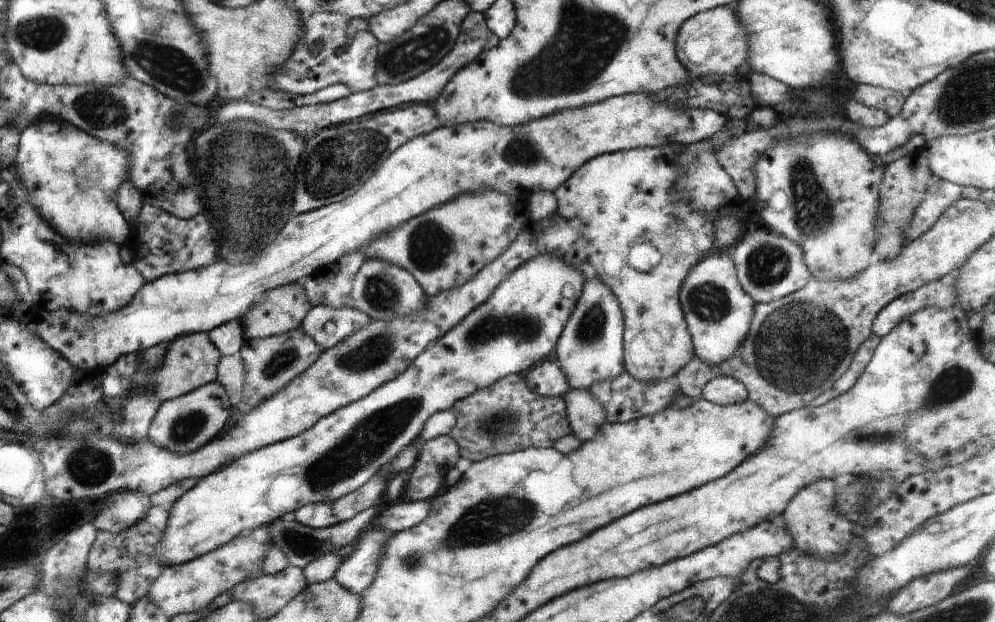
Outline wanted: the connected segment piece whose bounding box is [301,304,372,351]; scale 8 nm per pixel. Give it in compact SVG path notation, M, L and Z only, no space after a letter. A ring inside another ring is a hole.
M318 304L306 314L301 325L321 351L329 350L352 332L367 328L372 320L353 307L333 308Z

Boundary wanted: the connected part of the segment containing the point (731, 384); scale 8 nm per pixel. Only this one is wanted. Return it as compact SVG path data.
M716 376L706 382L701 399L720 405L734 405L747 400L747 391L736 378Z

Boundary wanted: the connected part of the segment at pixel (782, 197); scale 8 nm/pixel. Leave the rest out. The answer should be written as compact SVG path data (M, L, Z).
M818 132L818 134L802 134L800 138L780 138L770 148L760 154L758 162L754 162L754 196L758 206L758 216L762 216L760 224L786 236L802 248L802 255L811 277L818 280L836 280L836 278L854 278L858 272L870 265L870 255L877 244L877 213L879 210L879 191L882 185L886 167L880 156L865 152L851 137L836 135L832 132Z

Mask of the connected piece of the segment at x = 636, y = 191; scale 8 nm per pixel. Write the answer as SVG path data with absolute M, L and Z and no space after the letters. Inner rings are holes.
M684 146L643 147L616 153L605 153L582 164L562 187L554 190L557 213L566 218L575 230L588 238L587 262L596 270L621 307L624 316L624 368L640 382L658 382L675 379L677 373L695 356L692 338L687 330L684 314L679 302L680 288L688 270L693 268L703 256L694 246L692 232L678 220L682 196L674 192L674 180L678 178L678 158L685 152ZM672 242L676 242L676 256L670 252ZM650 244L660 254L662 260L648 272L640 272L628 266L626 258L632 246Z

